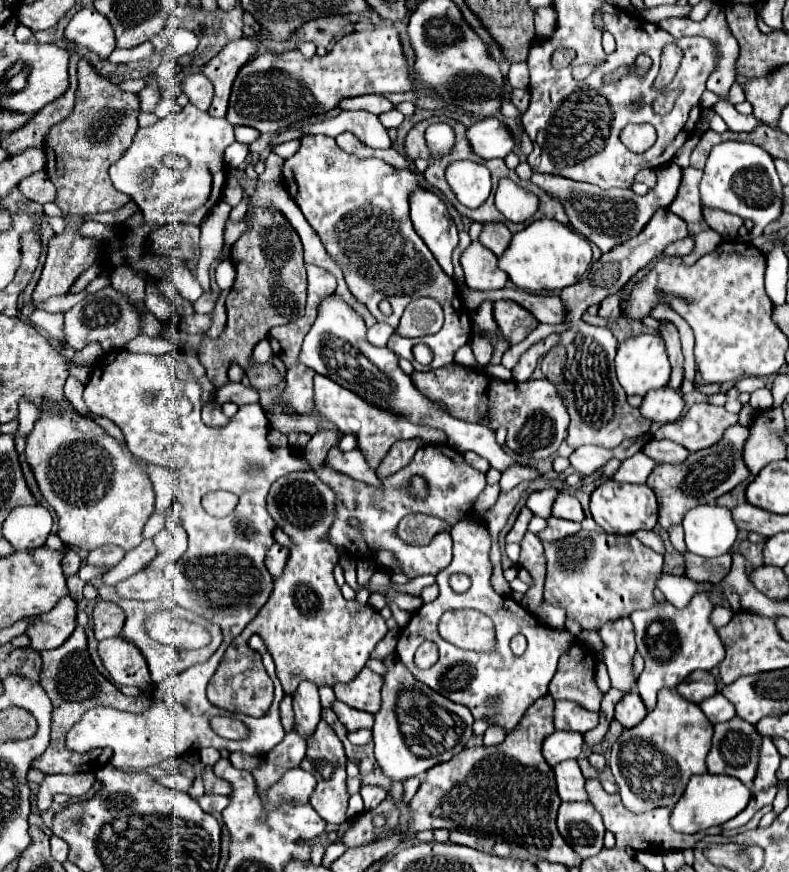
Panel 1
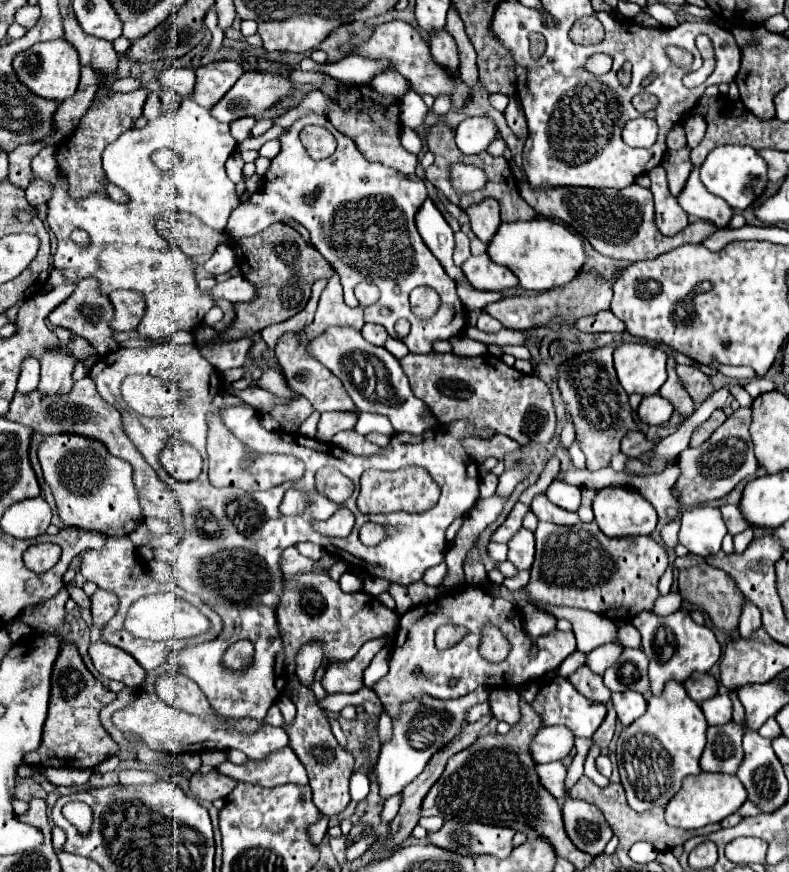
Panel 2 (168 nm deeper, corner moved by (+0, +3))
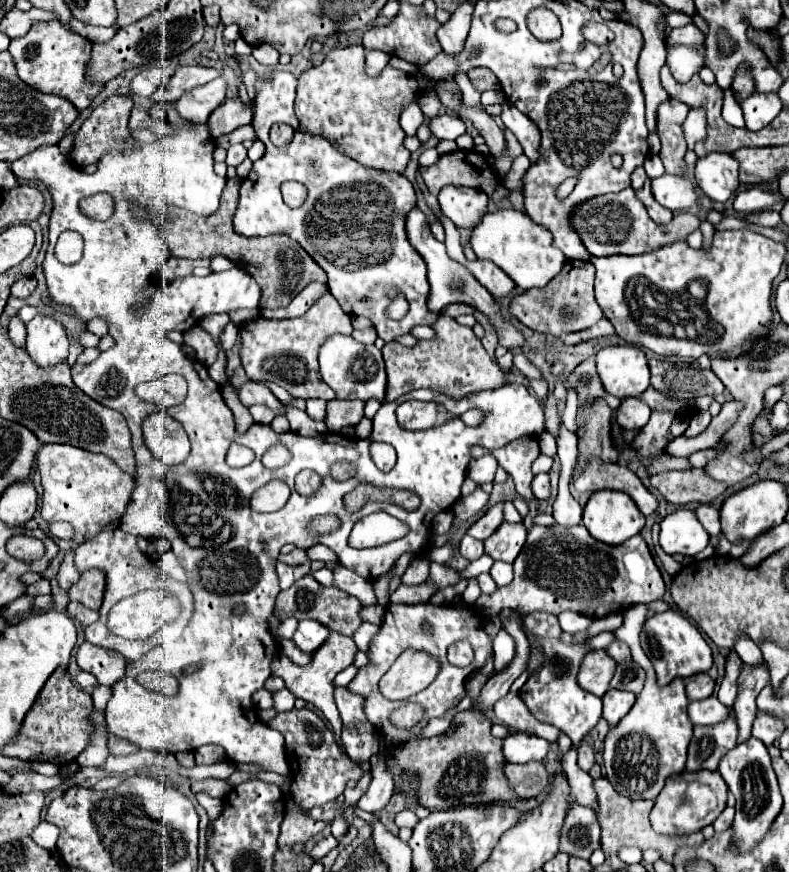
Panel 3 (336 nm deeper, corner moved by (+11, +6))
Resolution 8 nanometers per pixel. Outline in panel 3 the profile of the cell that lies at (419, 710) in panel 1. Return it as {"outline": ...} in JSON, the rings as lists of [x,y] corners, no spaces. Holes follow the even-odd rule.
{"outline":[[[375,755],[369,763],[371,763],[373,781],[371,781],[367,793],[359,799],[357,807],[363,811],[369,811],[369,813],[377,813],[389,803],[389,799],[393,795],[393,775],[387,771],[383,755]]]}

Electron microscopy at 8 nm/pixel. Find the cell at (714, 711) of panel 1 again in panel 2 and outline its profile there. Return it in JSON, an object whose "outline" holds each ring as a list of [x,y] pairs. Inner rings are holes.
{"outline":[[[722,692],[710,700],[704,700],[700,706],[702,706],[702,712],[704,712],[708,724],[726,724],[732,720],[732,700],[726,692]]]}

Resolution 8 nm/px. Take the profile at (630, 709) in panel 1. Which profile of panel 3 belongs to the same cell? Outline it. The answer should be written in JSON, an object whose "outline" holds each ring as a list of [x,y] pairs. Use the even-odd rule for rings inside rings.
{"outline":[[[609,689],[603,695],[603,719],[607,719],[607,723],[613,727],[617,725],[625,713],[633,707],[635,703],[635,695],[629,691],[619,691],[619,689]]]}

